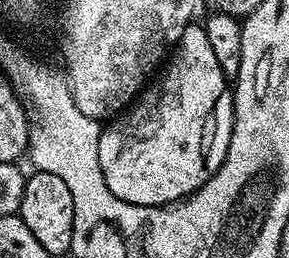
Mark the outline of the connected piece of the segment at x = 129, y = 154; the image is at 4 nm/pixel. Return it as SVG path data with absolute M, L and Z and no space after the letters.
M192 24L185 28L185 32L181 32L181 36L170 51L162 70L158 77L154 79L154 82L156 81L155 86L148 85L130 106L126 107L114 120L108 121L99 132L97 156L101 164L101 172L103 173L105 184L109 188L109 192L113 192L113 196L117 196L129 204L167 206L171 202L178 202L180 198L188 198L194 190L204 186L214 176L217 168L221 168L221 164L227 155L229 140L233 132L233 124L235 123L235 95L232 87L229 85L228 74L221 68L221 64L217 64L217 56L213 52L213 48L209 45L209 36L205 36L202 25Z

